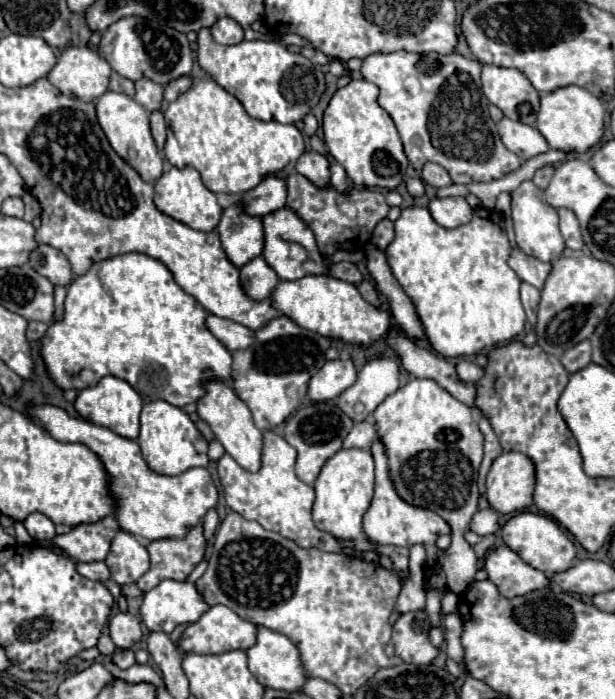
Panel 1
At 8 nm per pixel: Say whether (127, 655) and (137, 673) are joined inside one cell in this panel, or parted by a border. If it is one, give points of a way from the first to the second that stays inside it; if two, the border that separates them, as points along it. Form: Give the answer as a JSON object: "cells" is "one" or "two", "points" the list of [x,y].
{"cells":"two","points":[[110,659],[112,660],[112,662],[114,662],[114,664],[116,664],[116,666],[118,666],[118,668],[122,670],[127,670],[136,663]]}

